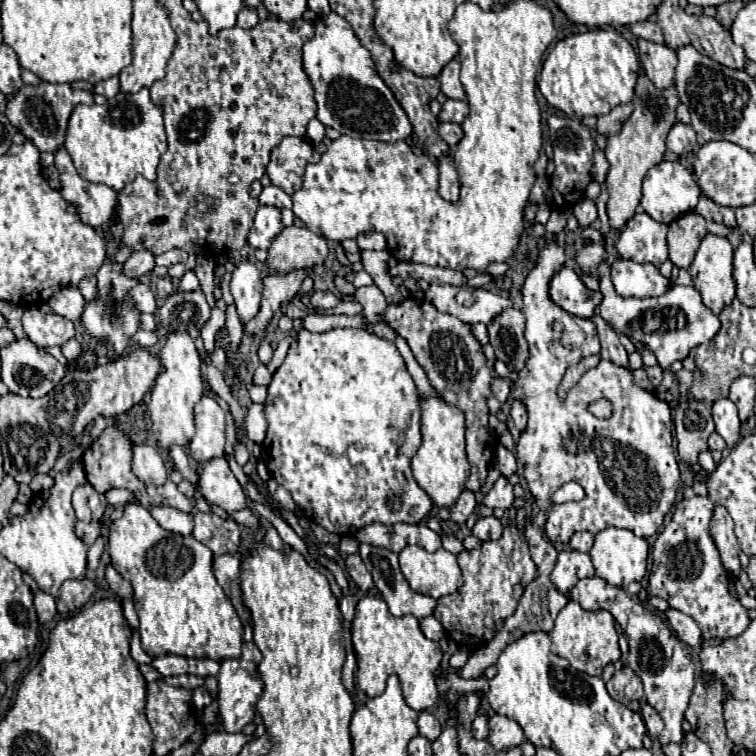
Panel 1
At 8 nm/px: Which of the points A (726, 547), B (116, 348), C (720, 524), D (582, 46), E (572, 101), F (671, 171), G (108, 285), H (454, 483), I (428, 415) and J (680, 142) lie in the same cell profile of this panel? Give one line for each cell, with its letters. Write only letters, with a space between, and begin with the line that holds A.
A C
B G
D E
F
H I
J

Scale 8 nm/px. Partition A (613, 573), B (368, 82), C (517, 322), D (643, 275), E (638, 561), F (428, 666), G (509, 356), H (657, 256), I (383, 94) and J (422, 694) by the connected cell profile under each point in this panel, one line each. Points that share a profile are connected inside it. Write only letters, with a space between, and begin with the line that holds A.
A E
B I
C G
D
F J
H

